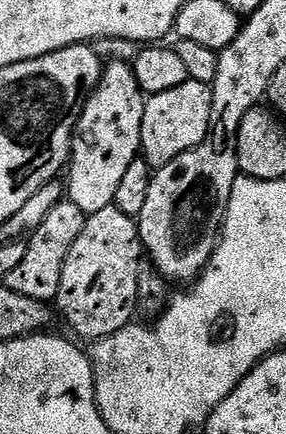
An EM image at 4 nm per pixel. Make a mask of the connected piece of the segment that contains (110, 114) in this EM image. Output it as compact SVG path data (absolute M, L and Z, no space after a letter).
M114 60L102 69L102 81L88 98L70 144L68 198L85 212L99 212L111 207L116 189L128 166L139 159L142 150L142 123L147 97L136 82L129 63Z

